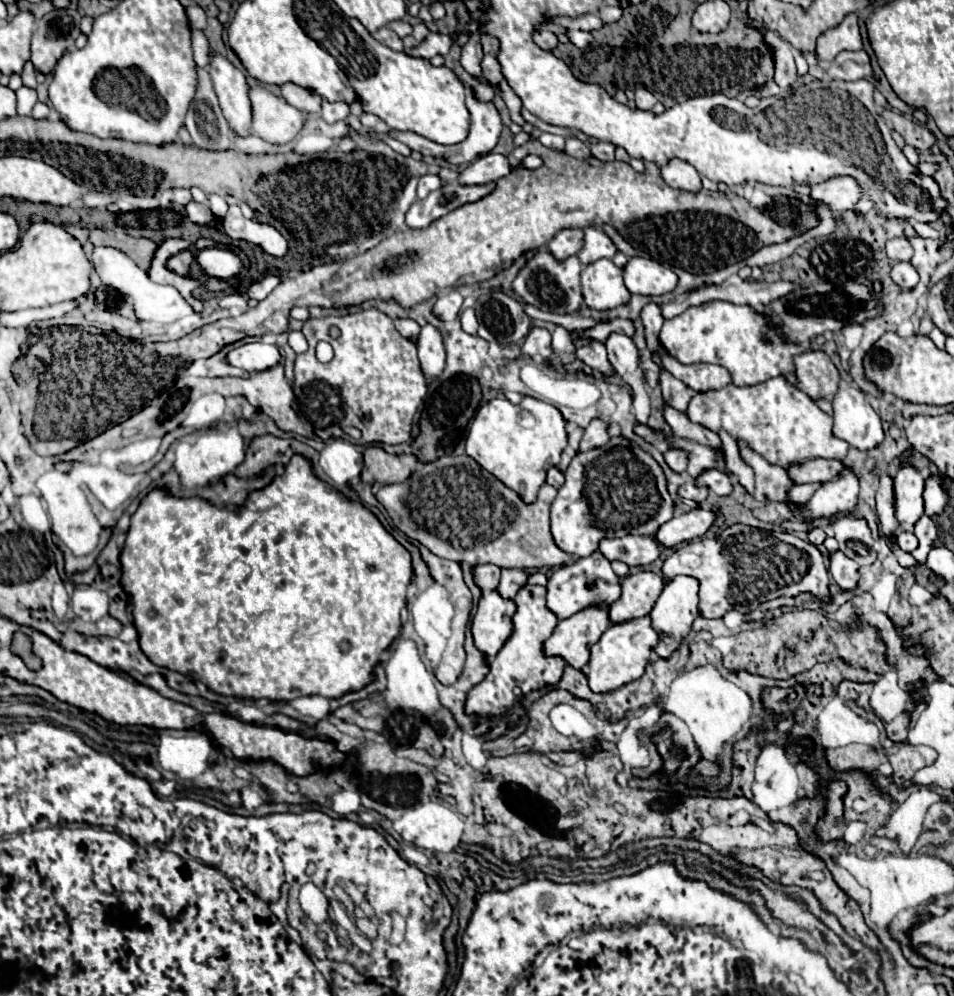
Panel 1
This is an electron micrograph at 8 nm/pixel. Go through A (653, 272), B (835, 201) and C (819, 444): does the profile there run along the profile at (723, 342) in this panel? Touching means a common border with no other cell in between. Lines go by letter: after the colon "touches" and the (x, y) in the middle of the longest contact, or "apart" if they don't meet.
A: apart
B: apart
C: touches (758, 381)

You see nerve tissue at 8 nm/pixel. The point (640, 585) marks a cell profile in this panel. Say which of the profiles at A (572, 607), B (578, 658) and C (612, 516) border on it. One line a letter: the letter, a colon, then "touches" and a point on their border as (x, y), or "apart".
A: touches (620, 594)
B: touches (607, 617)
C: apart

